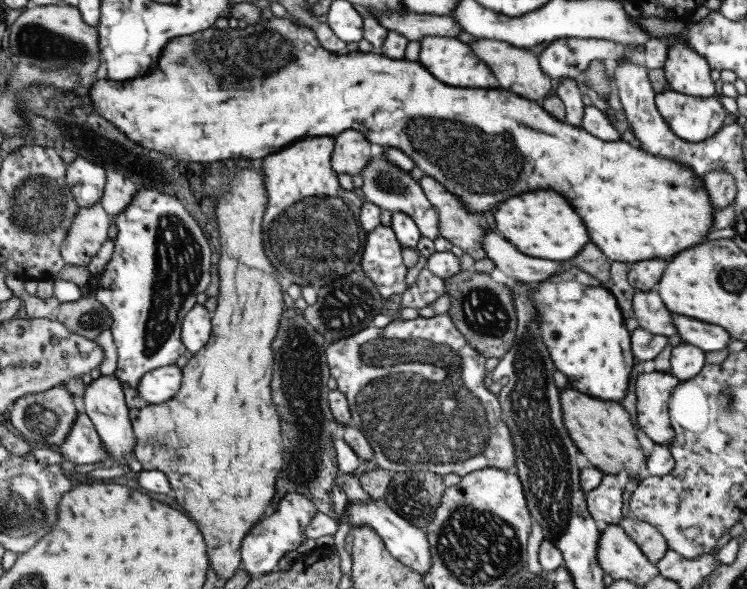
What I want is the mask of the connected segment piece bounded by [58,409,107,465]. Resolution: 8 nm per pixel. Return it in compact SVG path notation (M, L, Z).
M79 410L65 440L59 445L62 458L77 464L93 464L105 458L107 452L89 417Z

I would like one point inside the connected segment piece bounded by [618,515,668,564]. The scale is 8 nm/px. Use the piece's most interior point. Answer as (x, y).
(652, 544)

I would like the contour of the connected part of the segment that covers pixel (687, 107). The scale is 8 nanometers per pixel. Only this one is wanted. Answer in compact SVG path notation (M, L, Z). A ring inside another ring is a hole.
M669 89L654 94L654 103L670 132L684 142L702 142L710 138L725 121L725 110L716 96L690 97Z

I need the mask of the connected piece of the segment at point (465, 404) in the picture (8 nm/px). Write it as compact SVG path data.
M447 313L433 315L429 318L395 319L382 328L369 326L349 337L329 341L325 354L329 374L337 382L336 390L340 391L348 402L351 425L363 433L365 440L372 448L373 462L377 464L378 468L394 473L407 471L429 471L440 475L453 473L459 477L469 474L473 470L483 470L483 468L499 468L499 470L505 471L512 471L514 468L513 442L509 438L509 430L507 430L505 422L501 422L500 404L497 397L483 386L483 378L486 373L483 363L486 358L468 345L465 337L455 329L455 325Z

